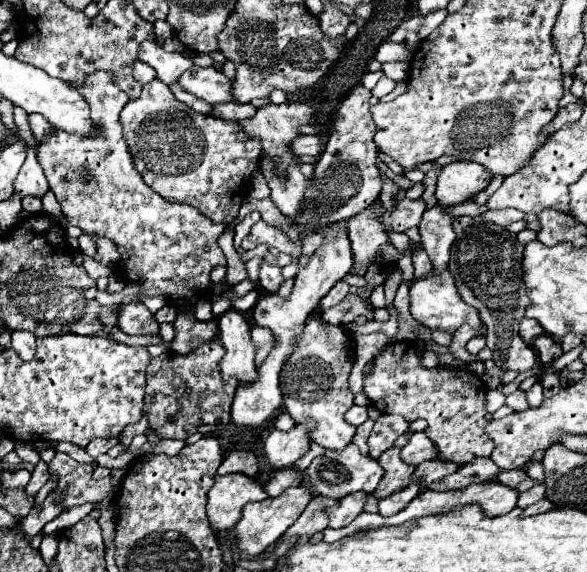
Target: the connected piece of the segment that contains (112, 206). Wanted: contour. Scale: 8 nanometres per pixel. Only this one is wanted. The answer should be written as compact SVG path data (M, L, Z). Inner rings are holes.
M95 72L87 76L85 84L77 88L85 100L91 106L91 116L93 120L101 126L101 134L95 138L83 138L75 134L67 134L63 130L55 130L45 142L41 142L37 160L45 172L45 178L49 182L51 192L57 196L57 202L61 204L61 212L67 218L71 226L81 228L85 234L95 234L95 236L105 236L109 238L117 250L119 250L119 262L113 266L115 272L121 280L127 284L137 284L145 296L165 296L171 300L171 306L177 308L177 318L173 322L175 328L175 338L171 342L171 352L175 354L189 354L197 346L189 346L189 342L209 342L213 340L219 330L217 330L217 320L207 320L199 322L193 316L195 304L199 300L209 298L209 274L215 266L225 266L225 254L221 252L217 240L225 230L225 224L215 224L209 218L201 216L193 206L187 204L177 204L177 202L165 202L161 196L157 196L149 186L145 186L141 174L133 168L131 154L127 150L125 138L121 134L121 122L119 122L119 112L123 106L129 102L127 94L121 92L115 84L109 72Z

